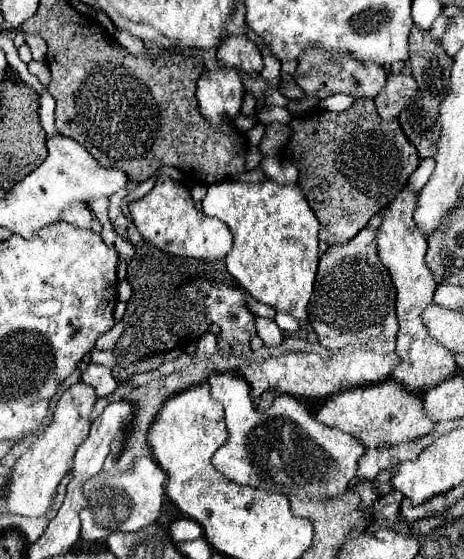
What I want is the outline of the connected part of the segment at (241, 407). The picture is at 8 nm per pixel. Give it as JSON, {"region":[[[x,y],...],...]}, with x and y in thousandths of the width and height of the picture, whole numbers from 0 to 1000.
{"region":[[[457,667],[448,674],[457,710],[483,725],[496,782],[461,818],[461,835],[517,868],[547,868],[608,886],[733,889],[767,853],[784,796],[707,760],[681,753],[629,707],[599,707],[578,735],[552,735],[539,714],[539,689],[504,667]]]}

